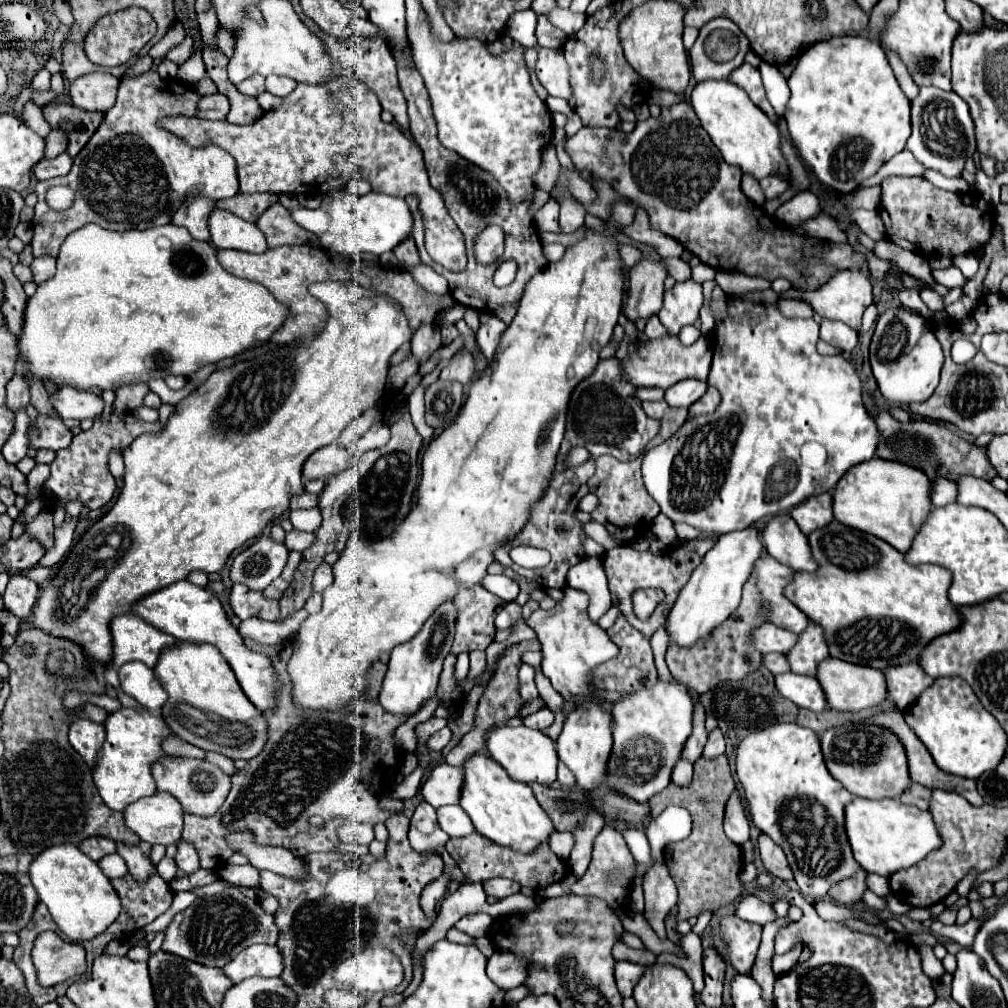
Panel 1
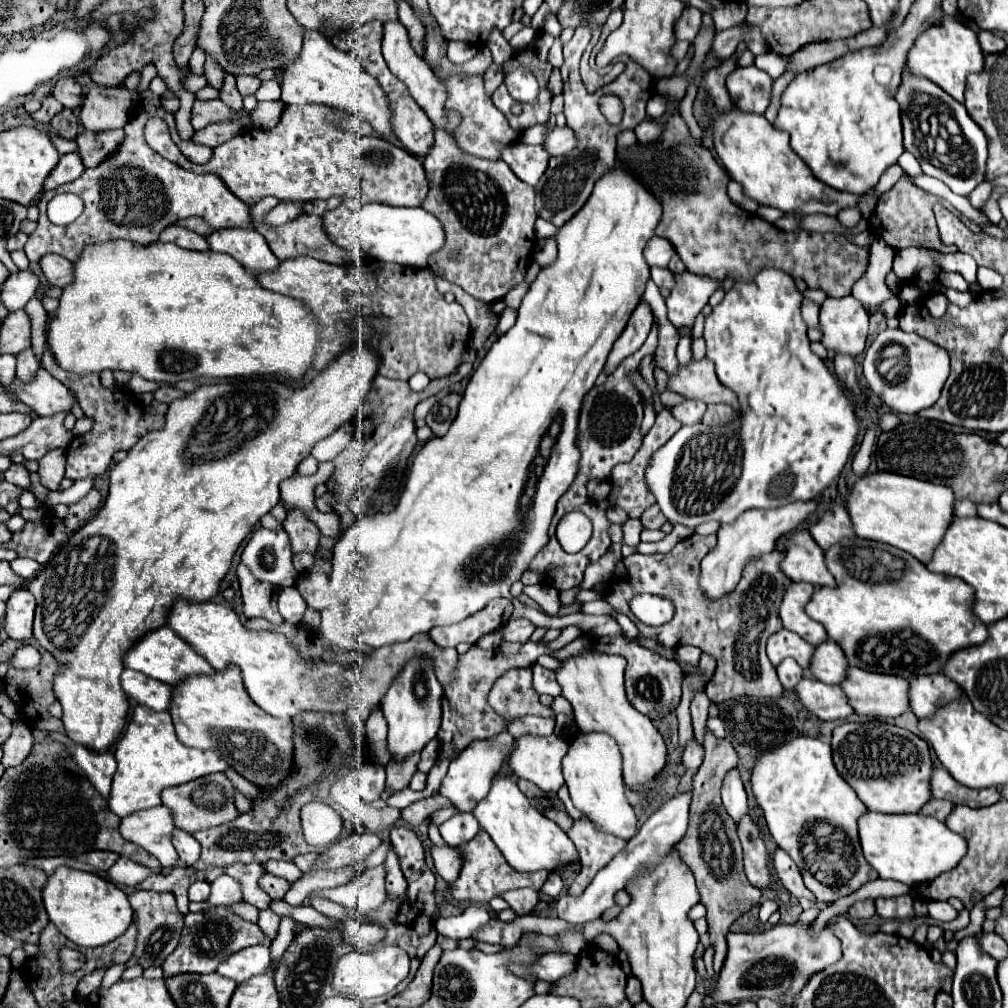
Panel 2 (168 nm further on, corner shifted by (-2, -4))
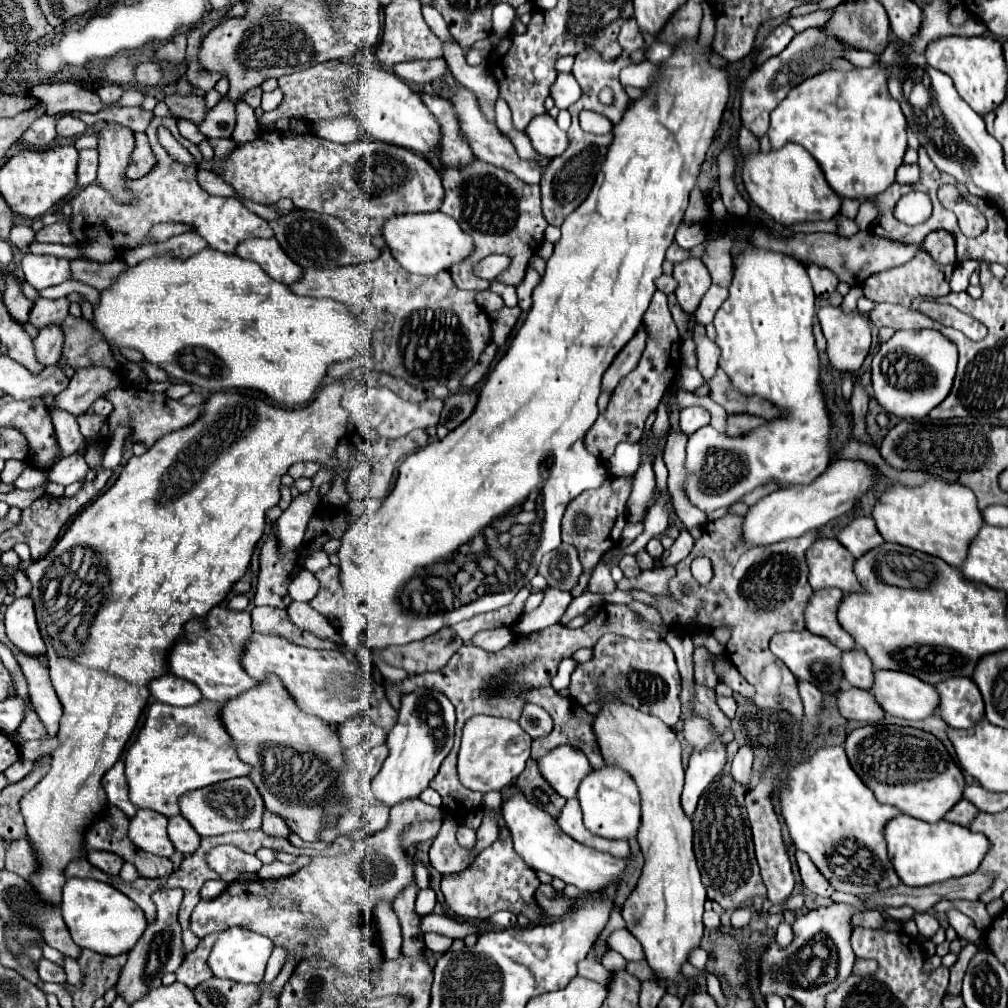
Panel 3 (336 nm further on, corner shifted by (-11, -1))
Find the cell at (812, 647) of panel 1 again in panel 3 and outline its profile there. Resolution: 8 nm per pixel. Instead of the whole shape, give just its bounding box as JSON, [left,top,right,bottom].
[842,650,874,690]

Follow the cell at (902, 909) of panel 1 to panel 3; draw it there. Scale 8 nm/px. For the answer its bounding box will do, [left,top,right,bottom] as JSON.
[934,900,992,930]

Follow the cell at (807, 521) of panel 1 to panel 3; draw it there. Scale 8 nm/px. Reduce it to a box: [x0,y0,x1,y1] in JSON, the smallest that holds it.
[838,518,884,558]

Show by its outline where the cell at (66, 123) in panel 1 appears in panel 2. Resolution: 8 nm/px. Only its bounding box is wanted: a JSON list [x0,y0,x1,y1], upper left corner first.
[77,129,123,167]

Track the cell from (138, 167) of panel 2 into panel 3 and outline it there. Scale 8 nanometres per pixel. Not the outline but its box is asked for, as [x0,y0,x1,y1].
[38,118,272,262]

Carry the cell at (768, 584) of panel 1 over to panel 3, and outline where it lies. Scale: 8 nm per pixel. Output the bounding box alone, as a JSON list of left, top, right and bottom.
[804,588,856,650]

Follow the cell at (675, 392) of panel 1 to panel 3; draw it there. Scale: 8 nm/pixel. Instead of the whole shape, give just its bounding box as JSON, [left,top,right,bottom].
[680,406,710,434]

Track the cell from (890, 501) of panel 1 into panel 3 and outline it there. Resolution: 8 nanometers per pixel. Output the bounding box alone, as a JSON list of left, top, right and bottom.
[872,480,984,568]

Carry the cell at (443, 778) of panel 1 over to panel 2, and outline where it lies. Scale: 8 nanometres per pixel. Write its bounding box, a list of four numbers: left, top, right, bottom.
[439,731,513,811]

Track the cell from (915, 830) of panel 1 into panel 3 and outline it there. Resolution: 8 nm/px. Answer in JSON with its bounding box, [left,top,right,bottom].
[884,814,990,886]

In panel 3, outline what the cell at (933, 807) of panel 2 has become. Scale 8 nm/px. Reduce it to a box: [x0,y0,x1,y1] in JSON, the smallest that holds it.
[944,798,978,826]

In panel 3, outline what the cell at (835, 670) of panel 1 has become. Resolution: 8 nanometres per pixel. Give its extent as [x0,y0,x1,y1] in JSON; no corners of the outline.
[872,670,940,720]

